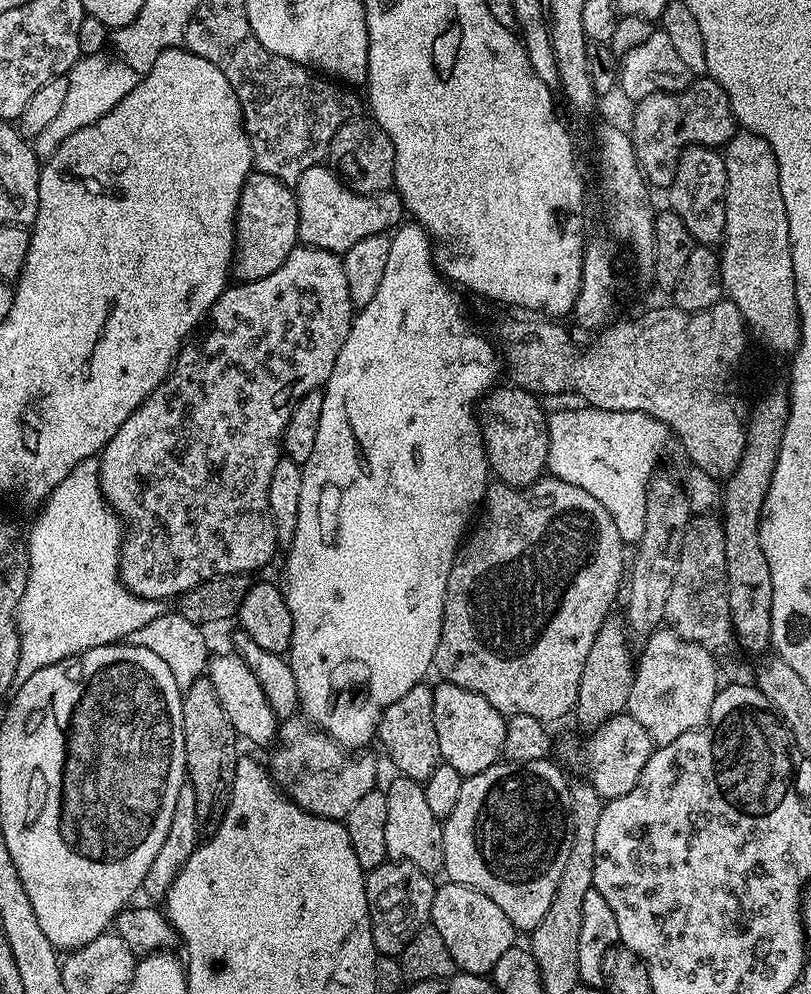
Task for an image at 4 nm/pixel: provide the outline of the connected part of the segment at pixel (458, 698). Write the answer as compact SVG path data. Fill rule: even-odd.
M440 682L433 687L434 730L438 730L438 750L443 763L454 766L465 778L482 774L501 759L506 742L507 719L482 694L474 694L462 686Z

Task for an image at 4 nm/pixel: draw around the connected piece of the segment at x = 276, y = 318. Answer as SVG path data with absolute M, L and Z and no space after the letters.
M297 246L290 258L286 258L286 262L274 270L274 274L266 274L266 278L257 280L236 282L224 289L206 317L206 323L199 333L200 340L193 339L180 349L167 378L136 407L134 414L130 414L122 426L118 426L118 434L110 438L98 456L100 489L109 508L120 517L126 529L124 543L120 546L120 581L136 596L164 602L167 596L179 598L183 592L204 580L239 572L253 574L271 562L278 545L274 518L270 514L270 474L274 474L274 466L282 458L284 431L290 422L290 414L296 409L296 403L306 394L323 389L327 384L334 370L334 362L338 362L338 350L342 350L342 342L346 342L346 334L350 334L353 315L354 305L350 298L350 286L346 286L343 259L337 253L321 248Z

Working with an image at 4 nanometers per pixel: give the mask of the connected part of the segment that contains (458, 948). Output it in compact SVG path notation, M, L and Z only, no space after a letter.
M444 882L437 887L430 924L438 930L438 934L442 934L446 950L450 950L450 958L454 958L457 969L471 976L487 977L494 962L498 962L498 958L517 943L518 929L512 925L510 918L506 918L506 914L502 914L502 909L495 902L490 902L486 894L461 884Z

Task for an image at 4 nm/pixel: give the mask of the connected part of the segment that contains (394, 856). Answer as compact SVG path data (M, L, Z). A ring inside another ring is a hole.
M397 775L396 781L386 788L386 850L388 860L401 864L413 864L429 874L436 874L444 867L442 854L442 834L444 825L430 811L426 802L424 785L419 780L411 780L409 776Z

